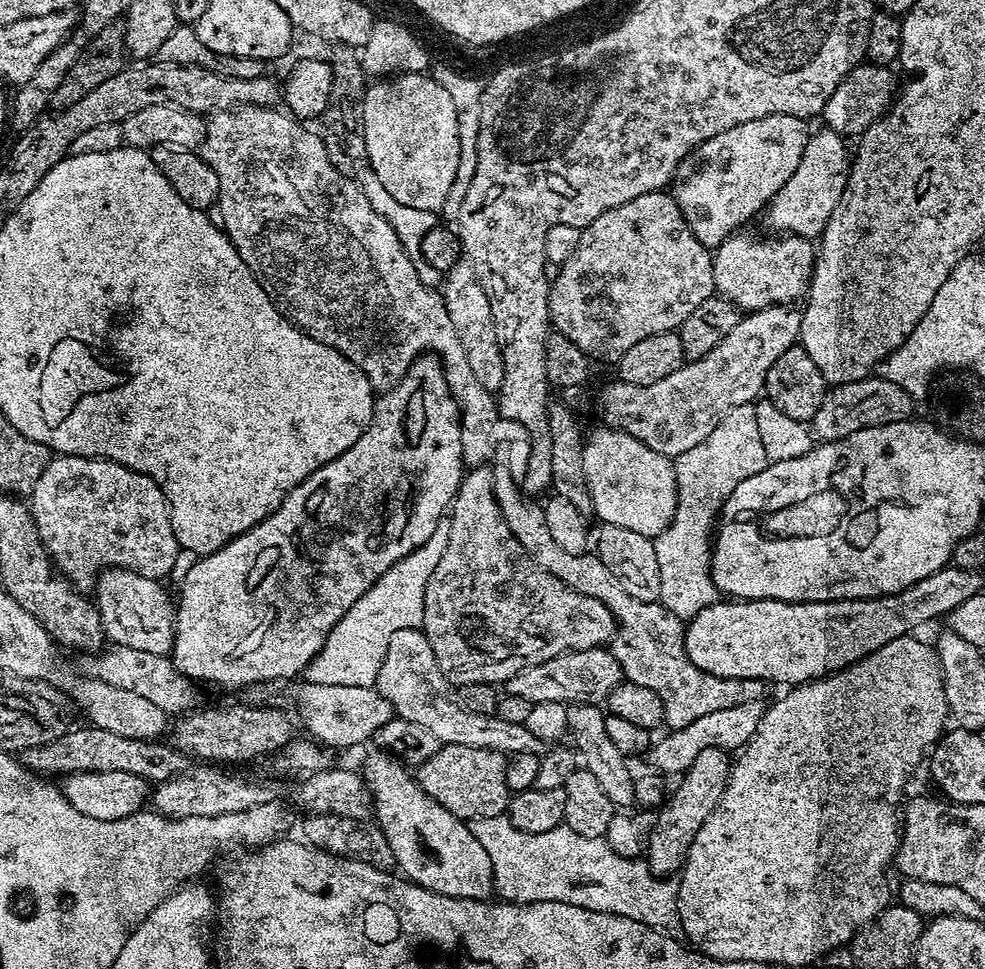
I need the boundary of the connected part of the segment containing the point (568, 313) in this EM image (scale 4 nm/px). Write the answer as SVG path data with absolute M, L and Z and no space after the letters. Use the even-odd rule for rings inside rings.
M664 190L630 198L630 202L622 202L622 206L614 206L614 210L606 210L606 214L594 218L594 222L583 228L578 246L557 272L560 273L554 276L548 289L551 327L570 338L585 356L601 356L612 362L619 361L630 346L642 342L642 338L650 338L650 334L679 330L694 309L714 295L712 252L694 238L676 199Z

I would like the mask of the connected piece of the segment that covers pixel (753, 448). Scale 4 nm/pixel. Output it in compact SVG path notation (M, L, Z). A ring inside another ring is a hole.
M752 404L734 406L698 446L686 450L686 454L675 457L676 466L676 509L670 526L655 537L656 553L658 554L658 578L660 579L659 603L669 608L678 619L689 621L711 604L717 603L718 589L712 581L712 549L714 547L714 529L718 524L724 503L734 494L734 488L740 482L746 482L750 474L758 474L768 467L770 461L762 446L762 438L758 435L758 418Z

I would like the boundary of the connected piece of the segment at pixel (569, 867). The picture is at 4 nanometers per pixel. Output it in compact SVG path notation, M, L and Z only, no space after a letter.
M567 826L552 832L512 836L512 844L483 844L490 857L493 887L505 901L517 904L566 902L586 910L634 918L666 936L679 937L678 884L652 873L647 859L613 856L603 838L582 838Z

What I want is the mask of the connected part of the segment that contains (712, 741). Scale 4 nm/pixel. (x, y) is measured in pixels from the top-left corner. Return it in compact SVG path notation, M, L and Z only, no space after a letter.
M763 699L751 700L750 702L742 702L738 706L730 706L726 710L714 710L714 714L706 714L703 718L698 718L698 722L690 722L690 726L682 726L681 728L669 731L669 736L664 736L655 741L652 747L646 753L646 760L653 764L651 766L657 773L667 774L666 772L677 772L683 774L688 771L688 767L694 762L694 758L698 758L698 754L702 754L702 750L710 750L711 748L721 748L723 752L731 753L732 748L735 750L743 749L744 745L751 740L752 735L758 730L758 724L762 722L766 704Z

